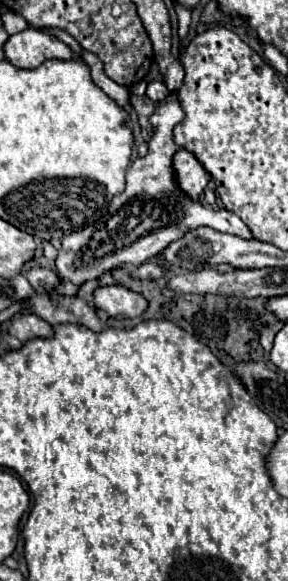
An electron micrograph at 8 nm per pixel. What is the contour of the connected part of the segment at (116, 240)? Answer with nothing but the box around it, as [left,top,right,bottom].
[55,100,253,286]

